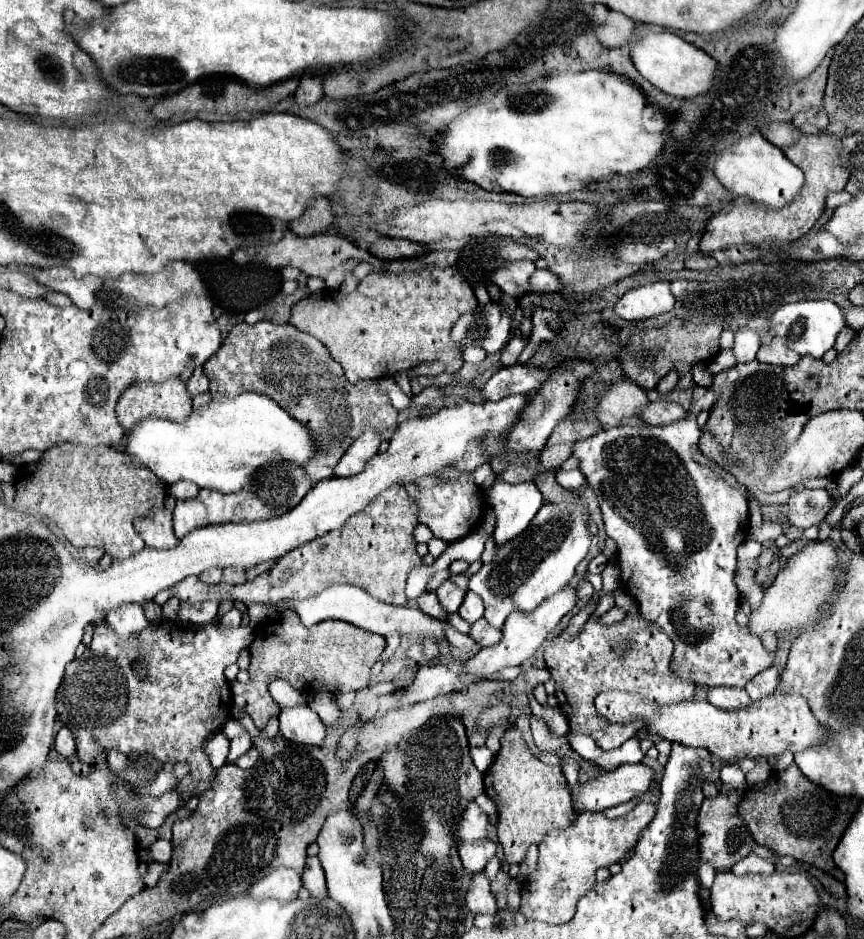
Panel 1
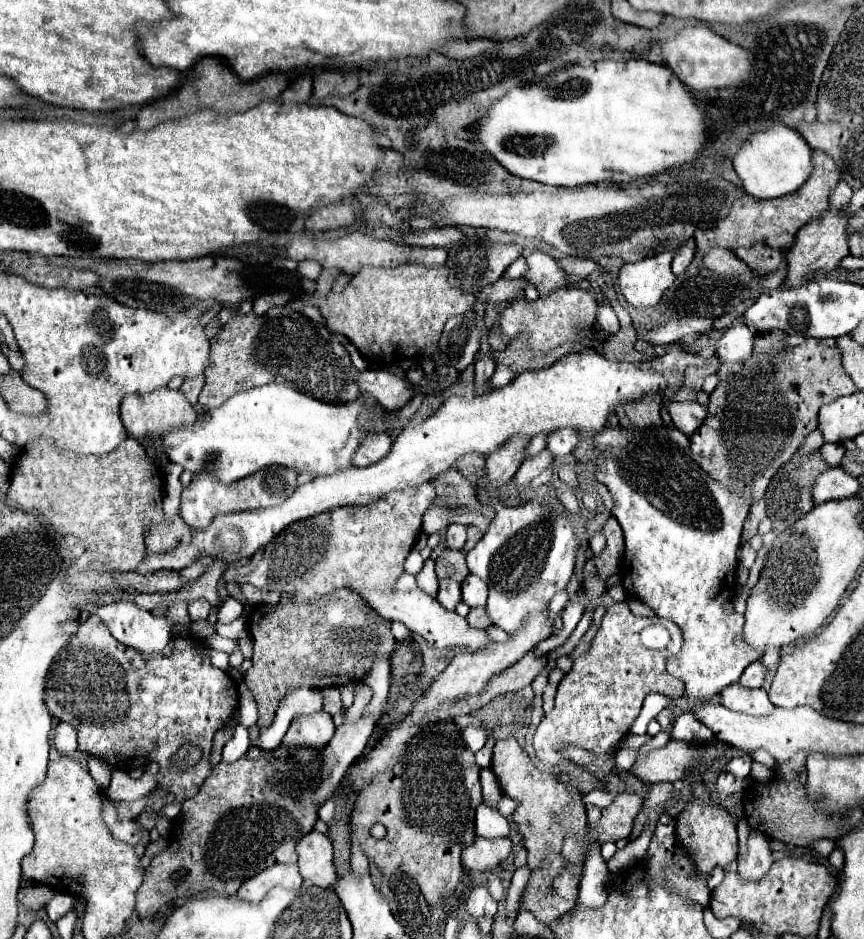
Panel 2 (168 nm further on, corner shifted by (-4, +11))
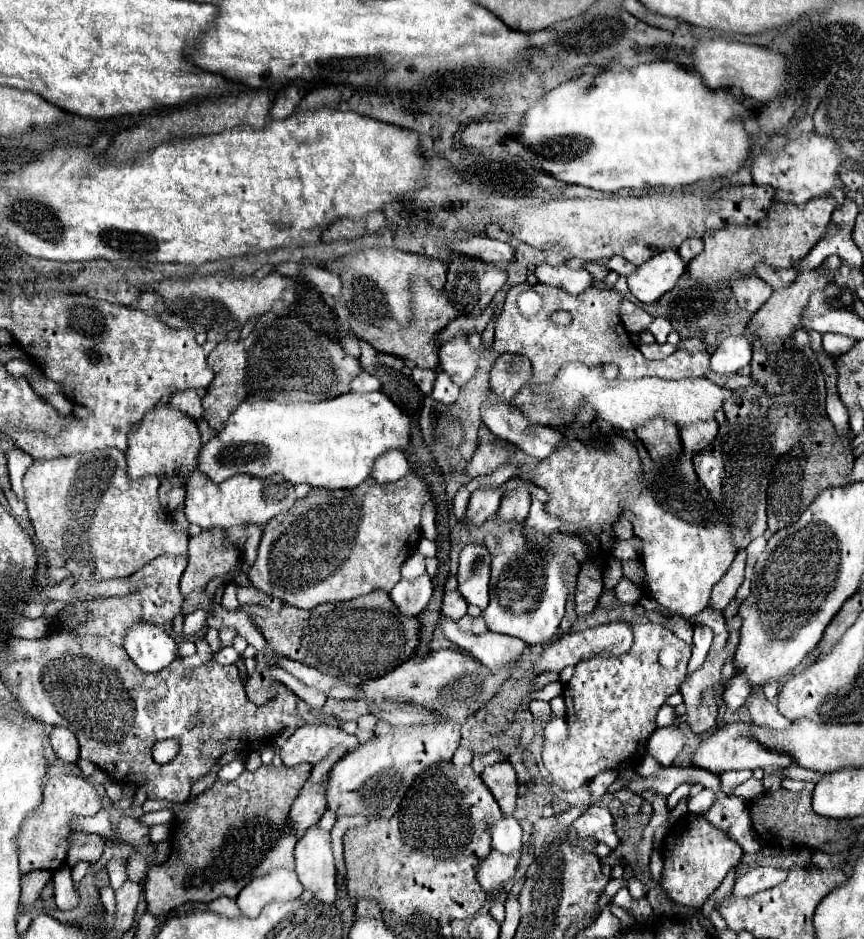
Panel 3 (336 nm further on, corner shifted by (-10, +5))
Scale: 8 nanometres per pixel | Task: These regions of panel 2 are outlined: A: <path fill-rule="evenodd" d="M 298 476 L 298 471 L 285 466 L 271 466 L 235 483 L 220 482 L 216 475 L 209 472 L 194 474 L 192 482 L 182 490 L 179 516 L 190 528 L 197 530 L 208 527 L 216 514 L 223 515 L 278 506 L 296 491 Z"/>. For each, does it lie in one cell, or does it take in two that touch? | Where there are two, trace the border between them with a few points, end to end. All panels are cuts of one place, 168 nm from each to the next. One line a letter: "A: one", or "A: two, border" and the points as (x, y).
A: one

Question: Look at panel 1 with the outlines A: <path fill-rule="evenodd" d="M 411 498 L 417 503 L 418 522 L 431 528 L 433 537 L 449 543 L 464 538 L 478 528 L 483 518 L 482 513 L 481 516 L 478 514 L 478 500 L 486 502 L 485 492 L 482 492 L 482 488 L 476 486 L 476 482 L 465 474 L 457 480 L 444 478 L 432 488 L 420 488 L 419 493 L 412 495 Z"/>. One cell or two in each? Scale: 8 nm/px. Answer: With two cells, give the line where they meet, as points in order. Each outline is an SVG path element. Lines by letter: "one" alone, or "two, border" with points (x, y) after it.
A: one

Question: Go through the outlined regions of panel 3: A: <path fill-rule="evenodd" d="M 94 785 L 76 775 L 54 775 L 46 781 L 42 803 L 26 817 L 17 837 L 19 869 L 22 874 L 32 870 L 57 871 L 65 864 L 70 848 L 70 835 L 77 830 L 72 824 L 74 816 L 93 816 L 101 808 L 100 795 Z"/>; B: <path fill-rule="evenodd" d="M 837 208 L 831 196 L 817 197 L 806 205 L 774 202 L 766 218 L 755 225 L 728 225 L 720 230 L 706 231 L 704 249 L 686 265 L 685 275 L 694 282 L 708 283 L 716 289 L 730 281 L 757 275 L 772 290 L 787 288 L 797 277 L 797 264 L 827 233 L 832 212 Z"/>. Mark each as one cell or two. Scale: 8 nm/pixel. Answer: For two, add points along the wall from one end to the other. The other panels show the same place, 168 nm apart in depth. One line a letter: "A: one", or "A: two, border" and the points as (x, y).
A: one
B: two, border (796, 267), (774, 268), (759, 263), (754, 268), (755, 274)

